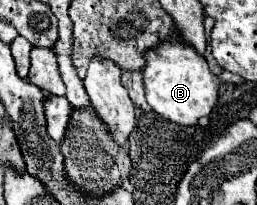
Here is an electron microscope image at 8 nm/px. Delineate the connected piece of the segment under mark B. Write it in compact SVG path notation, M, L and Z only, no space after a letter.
M161 42L155 48L145 52L145 66L143 66L143 84L145 84L145 98L153 112L159 116L181 124L193 126L199 118L209 116L213 106L217 104L219 84L217 78L203 56L199 56L191 46L183 42Z

